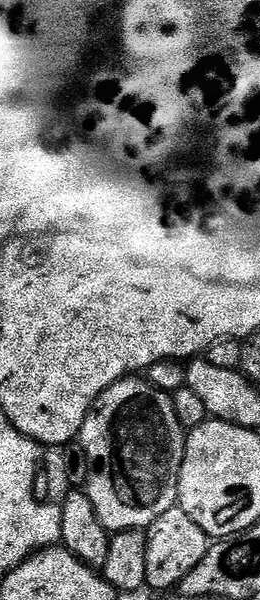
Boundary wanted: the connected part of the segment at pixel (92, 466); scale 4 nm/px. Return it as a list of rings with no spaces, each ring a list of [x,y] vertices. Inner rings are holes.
[[[138,375],[124,377],[117,381],[114,385],[109,385],[94,401],[94,408],[90,410],[90,414],[84,419],[82,424],[82,432],[80,434],[80,442],[82,441],[82,453],[86,471],[86,484],[84,492],[88,495],[88,499],[92,499],[92,507],[96,507],[96,515],[100,519],[100,523],[104,523],[104,527],[111,534],[123,533],[129,529],[149,529],[152,523],[156,523],[156,519],[160,519],[160,515],[164,515],[164,511],[175,508],[178,503],[178,476],[182,470],[182,460],[184,459],[184,451],[186,450],[186,433],[181,423],[176,419],[176,411],[174,403],[169,393],[161,393],[161,391],[150,384],[149,380],[143,379]]]

